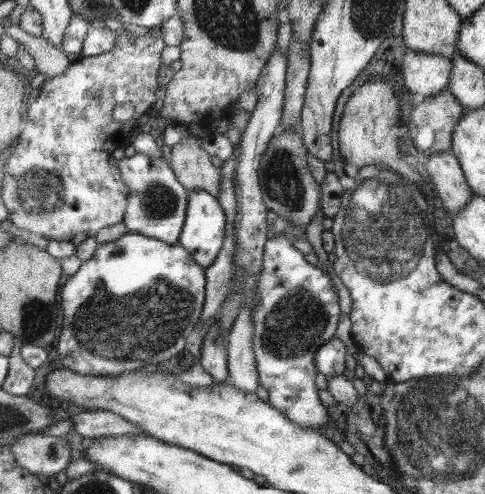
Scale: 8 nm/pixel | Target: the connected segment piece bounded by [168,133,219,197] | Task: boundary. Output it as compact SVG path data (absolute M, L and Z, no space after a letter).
M188 133L178 144L172 146L172 156L168 164L188 192L205 190L217 197L219 170L209 162L209 156L201 148L193 135Z

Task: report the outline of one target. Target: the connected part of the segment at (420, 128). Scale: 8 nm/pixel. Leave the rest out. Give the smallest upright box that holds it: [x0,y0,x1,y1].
[408,88,465,156]

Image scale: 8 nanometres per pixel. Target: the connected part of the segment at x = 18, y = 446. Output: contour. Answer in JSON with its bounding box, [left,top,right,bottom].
[11,432,73,477]

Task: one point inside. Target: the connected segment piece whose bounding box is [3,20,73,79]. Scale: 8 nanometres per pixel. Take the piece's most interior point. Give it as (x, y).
(51, 61)

